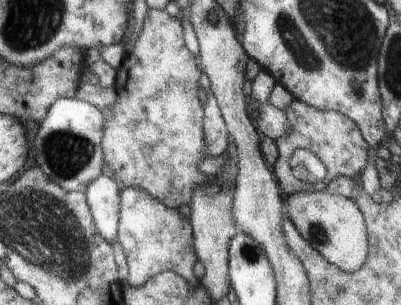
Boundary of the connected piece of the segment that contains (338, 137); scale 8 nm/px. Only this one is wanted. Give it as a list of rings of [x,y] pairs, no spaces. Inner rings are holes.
[[[293,100],[285,110],[285,114],[290,122],[291,131],[289,135],[282,136],[275,141],[278,148],[278,159],[271,169],[284,199],[299,191],[322,191],[337,177],[355,179],[361,176],[362,170],[369,162],[369,153],[372,150],[363,138],[359,127],[351,119],[341,113],[314,109],[311,105],[299,100]],[[297,148],[305,148],[305,150],[313,152],[323,162],[327,174],[322,181],[304,186],[294,178],[289,158]]]

